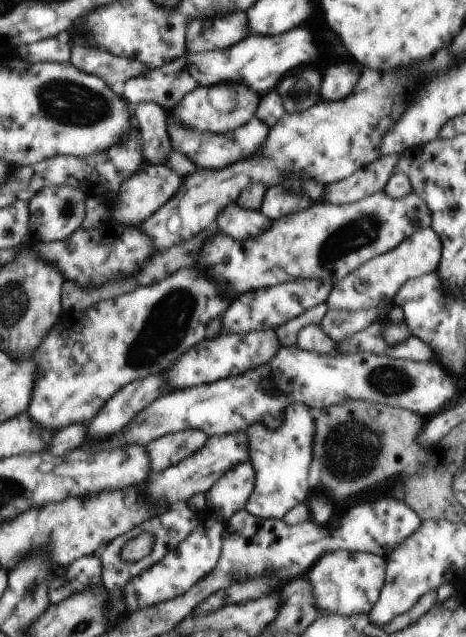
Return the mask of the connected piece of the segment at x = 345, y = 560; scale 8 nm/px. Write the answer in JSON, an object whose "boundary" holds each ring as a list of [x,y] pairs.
{"boundary":[[[333,551],[324,554],[307,575],[313,585],[313,599],[321,616],[326,614],[360,615],[370,613],[380,600],[380,592],[385,586],[387,559],[371,553],[349,553]]]}

